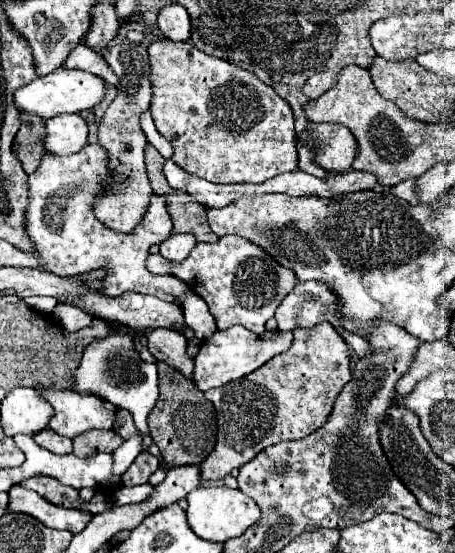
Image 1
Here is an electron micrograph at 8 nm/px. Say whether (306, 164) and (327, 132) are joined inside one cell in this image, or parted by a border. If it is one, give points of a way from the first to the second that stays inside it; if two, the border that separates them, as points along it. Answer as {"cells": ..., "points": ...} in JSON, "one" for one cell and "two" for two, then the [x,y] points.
{"cells":"two","points":[[303,140],[308,147],[314,150],[313,162],[331,174]]}

